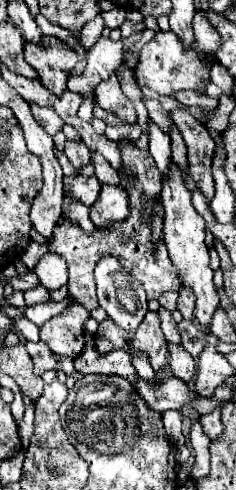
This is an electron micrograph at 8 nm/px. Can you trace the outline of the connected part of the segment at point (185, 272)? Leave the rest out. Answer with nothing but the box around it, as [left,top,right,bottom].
[160,160,220,332]

